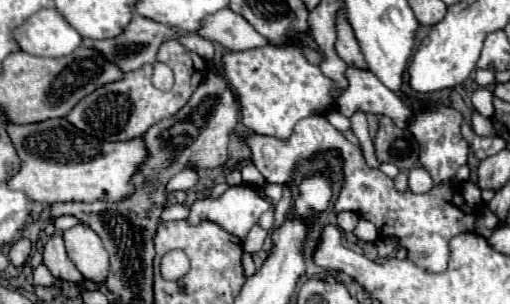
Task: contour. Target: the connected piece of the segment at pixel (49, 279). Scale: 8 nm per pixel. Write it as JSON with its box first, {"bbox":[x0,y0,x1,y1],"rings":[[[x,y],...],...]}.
{"bbox":[34,265,54,287],"rings":[[[38,265],[34,269],[34,285],[44,285],[44,287],[54,287],[54,275],[48,271],[46,265]]]}

